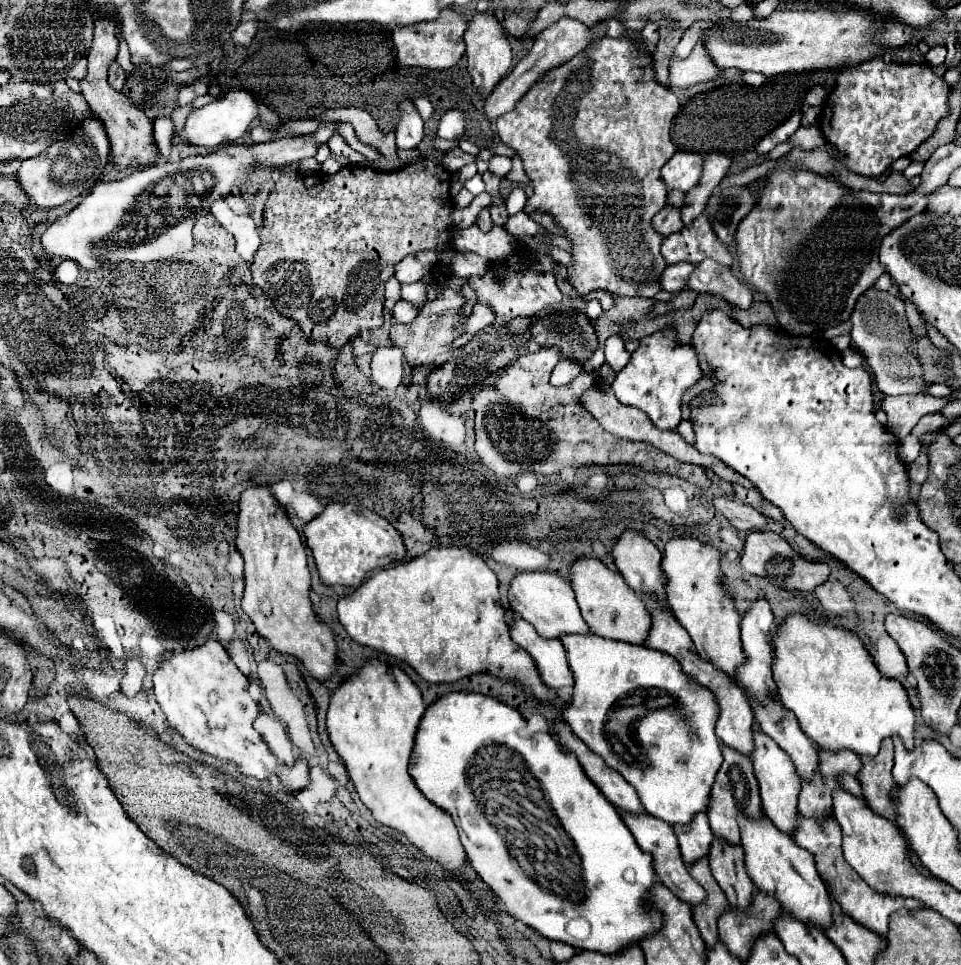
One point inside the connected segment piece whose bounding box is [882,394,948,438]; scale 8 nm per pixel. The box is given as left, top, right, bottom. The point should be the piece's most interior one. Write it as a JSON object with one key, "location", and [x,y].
{"location":[903,412]}

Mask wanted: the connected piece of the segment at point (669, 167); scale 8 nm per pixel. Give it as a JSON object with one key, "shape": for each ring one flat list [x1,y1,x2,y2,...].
{"shape":[[676,152,676,156,672,156,672,160,662,168,662,180,666,182,668,190,678,188,688,192,698,184,702,176,702,164,704,158,700,154]]}

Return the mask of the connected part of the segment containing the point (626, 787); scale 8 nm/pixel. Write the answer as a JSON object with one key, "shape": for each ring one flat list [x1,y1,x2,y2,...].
{"shape":[[558,724,558,740,560,740,560,744,570,748,578,756,586,776,590,780,594,780,594,784,600,788,600,792,618,810,628,812,628,814,644,814,646,812,642,808,642,802,638,800,638,794,636,794,634,786,630,786,616,770,606,766,606,762,598,754,590,752,590,748,586,748,586,744,582,744,582,740,578,740,572,734,570,726]]}

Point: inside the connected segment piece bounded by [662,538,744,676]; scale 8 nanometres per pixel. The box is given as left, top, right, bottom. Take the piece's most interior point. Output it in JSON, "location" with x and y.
{"location":[697,598]}

